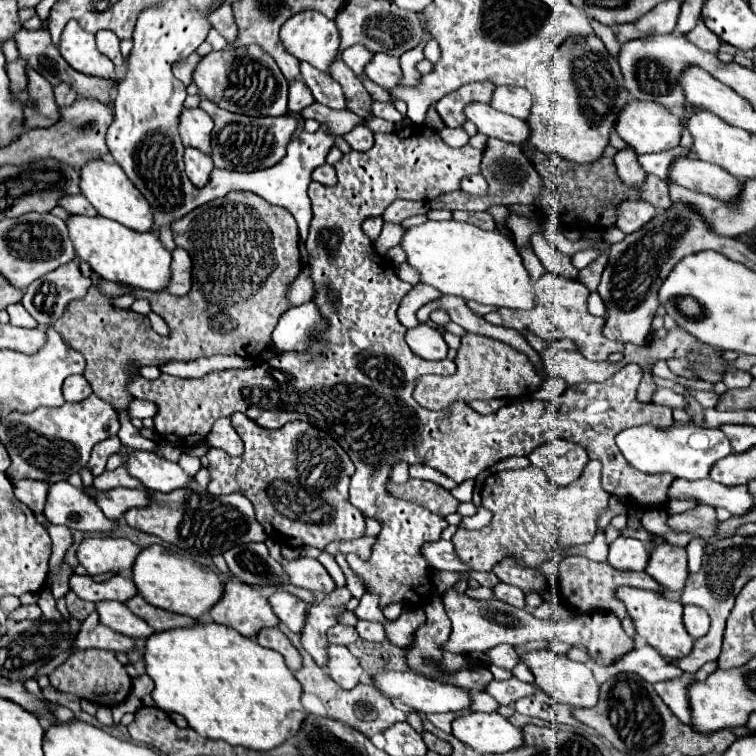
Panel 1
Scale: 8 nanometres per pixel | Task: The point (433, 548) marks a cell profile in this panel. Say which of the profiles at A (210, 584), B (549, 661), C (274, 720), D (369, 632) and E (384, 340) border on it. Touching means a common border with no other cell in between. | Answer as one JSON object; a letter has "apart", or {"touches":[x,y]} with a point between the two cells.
{"A":"apart","B":"apart","C":"apart","D":"apart","E":{"touches":[423,555]}}

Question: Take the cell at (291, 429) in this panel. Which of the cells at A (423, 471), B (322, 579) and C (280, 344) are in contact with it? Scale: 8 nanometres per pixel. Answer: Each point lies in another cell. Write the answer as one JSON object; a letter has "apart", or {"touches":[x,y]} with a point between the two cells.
{"A":"apart","B":{"touches":[274,540]},"C":"apart"}

